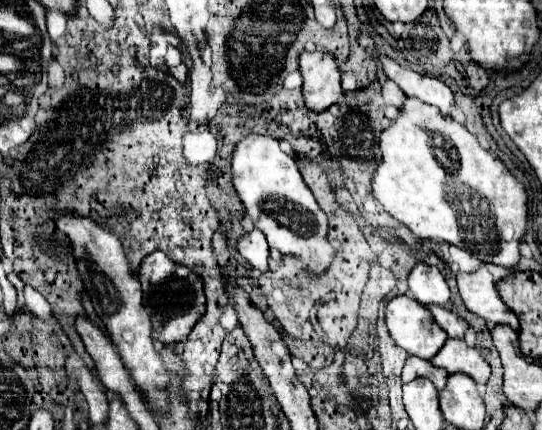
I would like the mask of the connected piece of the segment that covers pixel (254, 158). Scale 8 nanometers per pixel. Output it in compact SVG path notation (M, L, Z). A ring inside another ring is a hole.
M249 134L233 150L231 164L233 186L257 226L251 232L245 232L237 240L237 252L257 270L267 270L269 246L277 248L281 254L293 254L303 260L307 270L321 274L333 258L333 248L327 244L327 216L315 202L311 190L303 182L295 158L285 154L279 142L271 136ZM265 236L267 240L265 240ZM269 242L269 244L267 244Z

